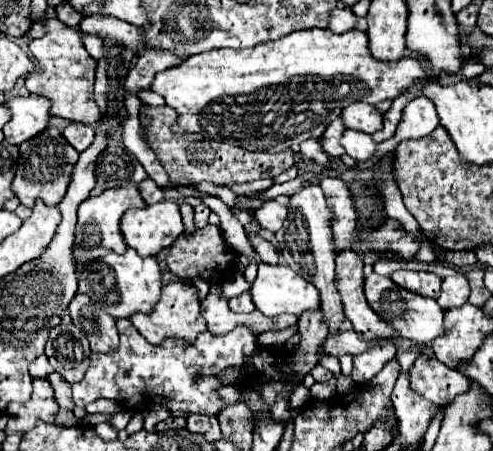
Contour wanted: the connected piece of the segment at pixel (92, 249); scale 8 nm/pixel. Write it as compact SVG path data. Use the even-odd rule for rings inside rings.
M129 182L125 186L119 188L111 188L101 192L95 198L87 198L85 202L81 202L79 206L79 222L77 222L77 248L75 248L75 258L77 258L77 266L81 268L85 262L105 256L107 252L117 252L117 254L125 254L127 244L121 232L121 218L129 208L145 208L145 200L141 198L141 192L137 188L137 184Z

